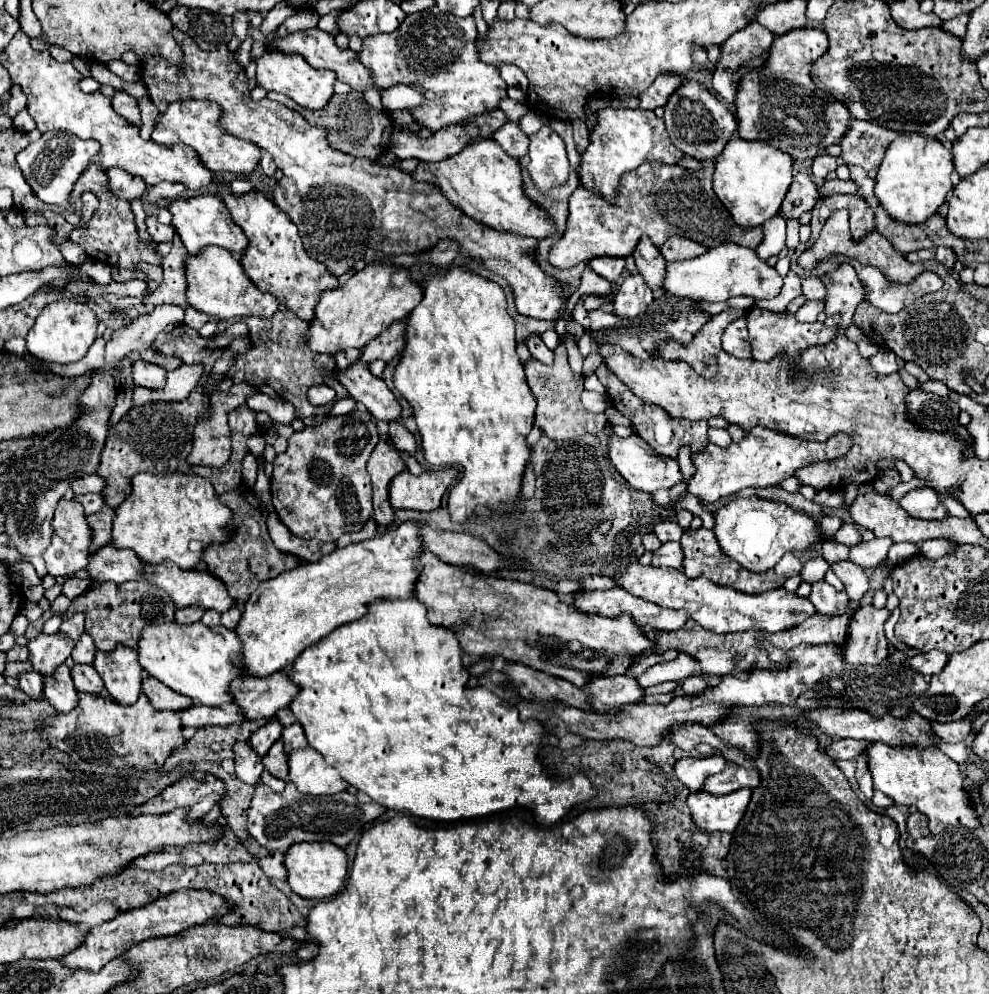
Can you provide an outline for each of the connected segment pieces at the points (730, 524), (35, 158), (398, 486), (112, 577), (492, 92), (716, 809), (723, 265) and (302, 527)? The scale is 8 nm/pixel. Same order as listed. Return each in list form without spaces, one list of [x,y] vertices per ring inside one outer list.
[[[758,498],[732,500],[728,506],[714,512],[714,534],[722,546],[722,552],[734,558],[740,566],[752,572],[772,570],[786,552],[812,550],[826,538],[820,532],[820,524],[808,514],[792,510],[782,502],[762,502]]]
[[[50,132],[50,134],[42,134],[42,138],[38,142],[32,142],[30,146],[26,146],[18,156],[18,166],[26,178],[26,182],[30,184],[30,188],[34,190],[34,196],[46,204],[56,204],[62,210],[72,214],[70,208],[70,194],[74,190],[74,184],[78,182],[78,178],[82,176],[82,172],[86,170],[86,166],[90,164],[90,158],[94,154],[98,154],[100,144],[94,140],[82,140],[74,134],[66,134],[66,132]]]
[[[456,468],[426,470],[420,476],[408,470],[394,476],[390,482],[390,504],[396,510],[430,512],[440,506],[440,500],[448,486],[458,478]]]
[[[106,544],[98,548],[96,552],[90,552],[88,558],[88,574],[92,580],[98,582],[116,582],[122,584],[126,580],[140,580],[138,566],[142,566],[142,560],[132,550],[118,550],[112,544]]]
[[[434,6],[426,12],[416,12],[406,16],[406,20],[400,24],[400,30],[392,34],[378,34],[374,38],[366,38],[358,58],[374,74],[378,90],[388,90],[396,84],[406,84],[410,88],[420,90],[424,94],[424,102],[420,104],[418,112],[412,112],[412,118],[416,124],[436,132],[452,122],[462,122],[470,116],[494,110],[500,98],[506,96],[506,82],[500,78],[500,70],[496,66],[484,64],[476,54],[476,34],[478,32],[472,16],[458,18],[454,14],[440,12]]]
[[[742,788],[724,796],[714,796],[708,792],[690,794],[688,806],[694,824],[702,832],[732,832],[748,808],[750,794],[750,788]]]
[[[722,244],[722,246],[708,250],[706,254],[698,256],[698,258],[668,262],[662,290],[670,292],[676,298],[725,302],[732,296],[774,298],[774,296],[778,296],[782,286],[782,277],[772,266],[768,266],[764,260],[760,260],[754,250],[738,246],[738,244]]]
[[[358,404],[352,412],[344,416],[326,416],[312,426],[306,426],[302,432],[290,436],[290,446],[284,454],[278,454],[274,460],[272,474],[272,504],[278,512],[282,524],[298,538],[330,542],[338,540],[344,532],[358,532],[370,518],[372,506],[372,486],[366,472],[366,462],[380,440],[374,416],[366,406]]]

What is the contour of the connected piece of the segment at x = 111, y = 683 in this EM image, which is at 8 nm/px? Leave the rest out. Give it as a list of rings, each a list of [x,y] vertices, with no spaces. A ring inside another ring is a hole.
[[[116,646],[110,652],[98,650],[92,666],[118,704],[128,706],[138,700],[138,680],[142,692],[142,666],[138,664],[136,650],[126,646]]]

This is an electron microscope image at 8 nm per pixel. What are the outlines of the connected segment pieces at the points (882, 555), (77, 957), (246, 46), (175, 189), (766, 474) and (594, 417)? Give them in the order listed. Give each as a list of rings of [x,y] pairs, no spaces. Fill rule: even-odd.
[[[874,538],[870,542],[860,542],[858,546],[850,548],[850,560],[862,568],[878,566],[888,558],[888,550],[894,542],[890,538]]]
[[[182,888],[182,890],[176,890],[168,896],[154,900],[154,902],[142,906],[142,908],[126,910],[110,922],[94,926],[88,932],[86,942],[82,946],[78,946],[74,952],[70,952],[68,956],[64,956],[62,962],[66,966],[74,968],[74,970],[98,972],[98,970],[104,968],[104,964],[108,964],[116,956],[122,956],[134,944],[140,944],[140,942],[144,942],[148,938],[156,938],[156,936],[174,936],[174,934],[190,928],[190,926],[204,924],[204,922],[210,922],[214,918],[220,918],[220,916],[228,914],[230,910],[232,910],[232,906],[222,896],[218,896],[214,892]]]
[[[248,36],[242,44],[240,44],[240,48],[236,50],[236,60],[242,64],[242,68],[248,68],[248,64],[252,62],[252,54],[250,54],[250,46],[252,46],[252,38]]]
[[[160,182],[160,184],[156,184],[156,186],[150,188],[148,200],[150,200],[152,204],[160,204],[162,200],[178,198],[184,190],[186,190],[186,186],[182,186],[180,182]]]
[[[754,428],[742,442],[734,442],[728,448],[720,448],[716,444],[708,444],[702,452],[692,456],[696,466],[696,474],[688,480],[688,494],[696,496],[702,504],[716,502],[720,498],[732,496],[744,488],[768,488],[776,486],[780,480],[790,478],[794,470],[808,466],[812,462],[826,462],[842,458],[850,450],[850,436],[836,434],[826,442],[806,442],[802,438],[790,438],[786,434],[778,434],[766,428]]]
[[[560,342],[558,348],[554,350],[554,366],[546,366],[538,360],[530,360],[526,368],[526,378],[530,384],[530,390],[538,402],[536,406],[536,426],[544,430],[544,434],[552,440],[570,440],[574,436],[584,436],[584,434],[600,434],[606,426],[606,416],[604,414],[588,414],[580,402],[580,392],[584,378],[574,374],[570,376],[570,366],[568,366],[568,354],[566,346]]]

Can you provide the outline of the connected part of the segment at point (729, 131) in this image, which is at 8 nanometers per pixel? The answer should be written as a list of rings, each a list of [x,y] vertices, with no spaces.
[[[694,80],[686,82],[670,96],[666,104],[664,122],[666,122],[666,132],[670,136],[670,142],[686,156],[692,156],[696,160],[714,160],[724,150],[724,146],[728,144],[728,140],[734,136],[738,128],[736,118],[726,108],[726,104]]]

